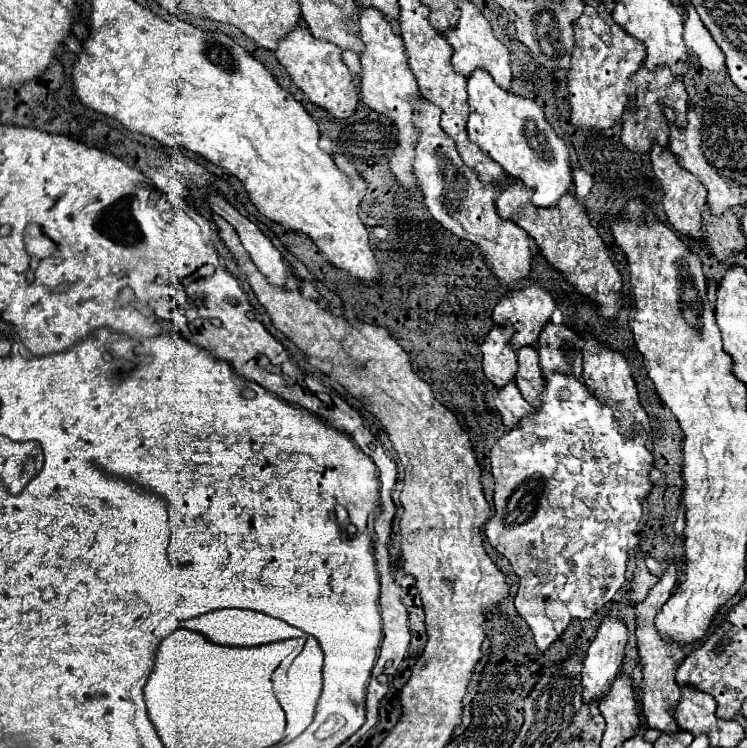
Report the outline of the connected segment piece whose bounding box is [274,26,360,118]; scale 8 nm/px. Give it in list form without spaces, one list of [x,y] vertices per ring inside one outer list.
[[[296,26],[288,32],[276,48],[278,62],[288,70],[294,84],[308,96],[308,100],[324,110],[328,110],[336,118],[348,118],[354,114],[358,106],[358,88],[352,84],[350,88],[350,70],[342,62],[342,50],[336,44],[328,44],[328,40],[312,36],[306,26]]]

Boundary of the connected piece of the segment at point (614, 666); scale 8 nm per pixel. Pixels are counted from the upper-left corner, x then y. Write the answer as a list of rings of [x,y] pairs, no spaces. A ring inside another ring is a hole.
[[[606,616],[584,658],[582,684],[586,700],[602,698],[604,692],[608,692],[608,684],[622,666],[626,644],[628,626],[624,618]]]

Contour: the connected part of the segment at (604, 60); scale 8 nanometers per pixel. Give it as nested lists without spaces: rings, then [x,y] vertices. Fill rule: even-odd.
[[[586,4],[584,14],[572,24],[572,28],[574,28],[574,50],[572,50],[570,70],[568,70],[568,92],[570,92],[568,102],[572,106],[572,124],[582,130],[610,128],[610,126],[614,126],[616,120],[620,120],[626,104],[630,102],[630,98],[636,92],[634,84],[630,82],[630,74],[634,74],[638,70],[640,62],[644,60],[646,46],[638,38],[624,32],[624,28],[620,28],[612,20],[612,16],[604,4],[600,4],[596,8]]]

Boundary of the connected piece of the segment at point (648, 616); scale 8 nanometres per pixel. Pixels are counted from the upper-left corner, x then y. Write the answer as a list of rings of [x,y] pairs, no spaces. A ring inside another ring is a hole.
[[[672,562],[666,572],[662,574],[662,578],[658,580],[658,584],[650,590],[650,594],[646,596],[646,600],[638,602],[636,604],[636,622],[638,622],[638,654],[640,654],[640,660],[644,664],[644,670],[642,670],[642,710],[644,710],[644,716],[646,716],[646,722],[650,728],[658,728],[662,732],[674,732],[676,730],[676,722],[672,720],[672,714],[670,714],[670,708],[676,706],[676,700],[680,698],[680,688],[674,680],[676,676],[676,668],[680,664],[680,660],[686,656],[682,646],[672,640],[666,640],[658,630],[656,630],[656,614],[660,612],[660,608],[664,606],[664,602],[672,596],[672,588],[676,586],[676,562]]]

